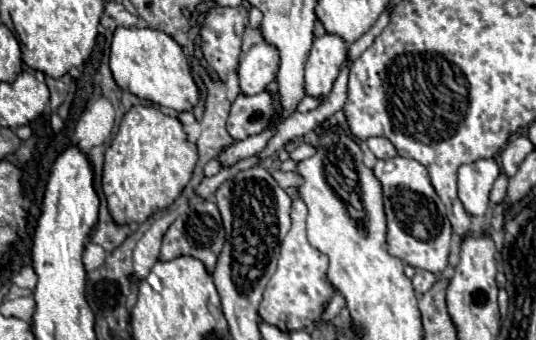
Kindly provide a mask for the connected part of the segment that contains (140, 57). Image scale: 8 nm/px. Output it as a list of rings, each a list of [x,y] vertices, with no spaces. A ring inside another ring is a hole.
[[[118,27],[110,45],[110,71],[124,91],[138,99],[170,107],[174,111],[190,111],[198,103],[198,87],[190,75],[182,47],[164,31]]]

